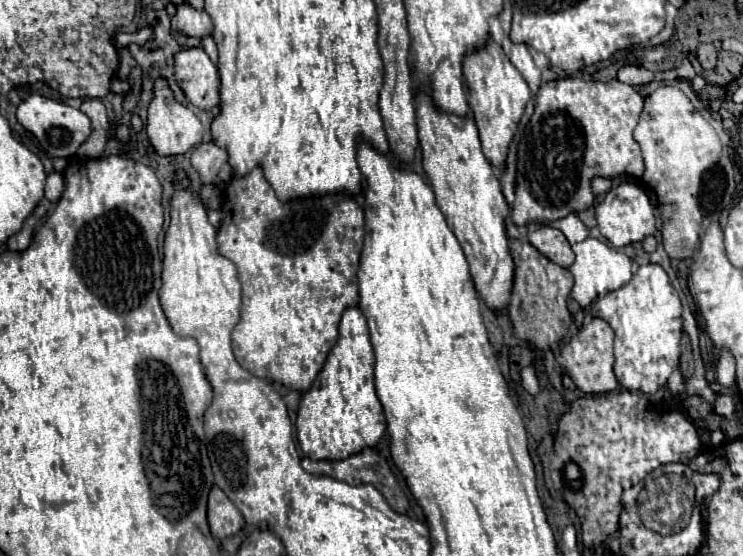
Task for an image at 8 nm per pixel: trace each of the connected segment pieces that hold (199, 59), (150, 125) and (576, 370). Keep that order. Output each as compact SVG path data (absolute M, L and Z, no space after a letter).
M200 46L174 54L174 78L194 106L204 110L218 106L218 68Z
M158 80L156 86L154 86L154 100L148 106L146 132L148 132L148 138L150 138L152 146L162 156L176 156L180 152L188 152L196 144L200 144L202 136L204 136L204 128L202 128L200 120L196 118L196 114L174 100L172 90L168 88L168 84L164 80Z
M592 318L590 324L586 324L560 352L558 362L562 370L574 380L574 384L586 392L586 394L606 394L618 388L618 380L614 376L612 364L614 364L614 330L610 324L602 318Z

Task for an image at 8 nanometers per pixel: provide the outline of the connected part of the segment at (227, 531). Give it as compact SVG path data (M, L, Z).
M214 486L208 498L208 522L210 532L216 540L236 536L244 528L244 518L238 518L238 508L228 500L228 496Z

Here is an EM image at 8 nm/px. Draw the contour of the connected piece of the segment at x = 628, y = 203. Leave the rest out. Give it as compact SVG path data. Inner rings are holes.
M624 182L610 192L606 192L604 200L596 206L596 220L598 220L598 230L608 242L616 248L640 242L644 236L652 234L656 230L656 218L654 218L654 208L650 204L650 198L646 192L630 182Z

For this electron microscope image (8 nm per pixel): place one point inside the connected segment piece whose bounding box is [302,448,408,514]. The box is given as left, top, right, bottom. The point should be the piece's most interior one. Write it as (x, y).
(368, 467)

